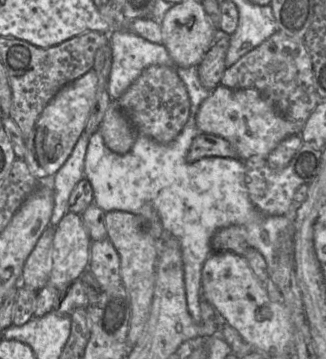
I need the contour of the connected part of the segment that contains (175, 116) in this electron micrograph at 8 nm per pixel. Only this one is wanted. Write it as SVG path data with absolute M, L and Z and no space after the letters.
M151 65L116 100L137 134L167 144L182 131L190 116L190 99L175 67Z

